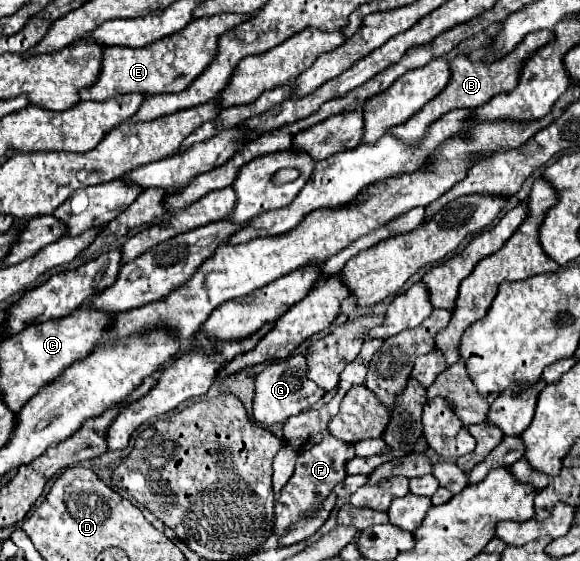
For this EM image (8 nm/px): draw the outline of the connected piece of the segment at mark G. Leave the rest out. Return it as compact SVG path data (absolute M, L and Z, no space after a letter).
M299 352L295 356L289 356L281 362L269 364L261 374L255 376L255 396L253 396L253 414L251 420L255 420L261 426L271 426L271 424L283 424L291 416L301 414L307 410L311 404L323 398L323 390L307 378L307 362L305 354Z

